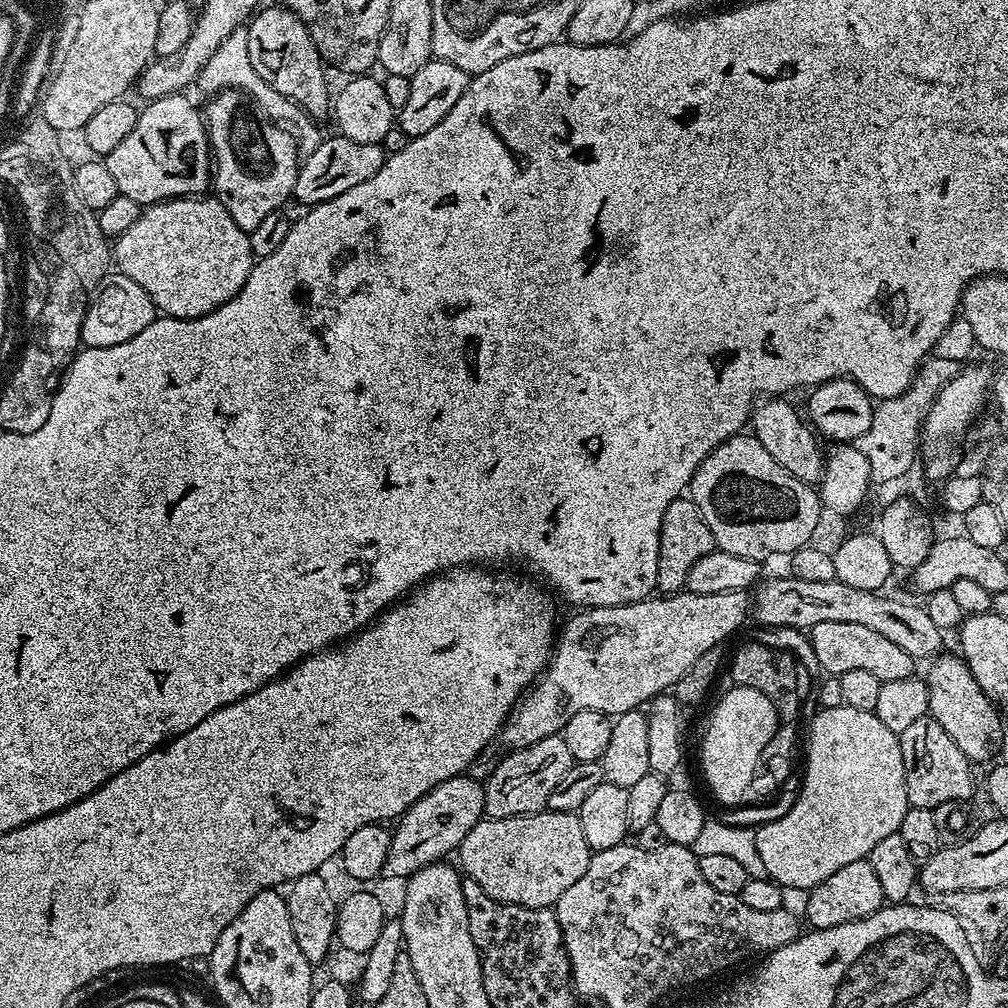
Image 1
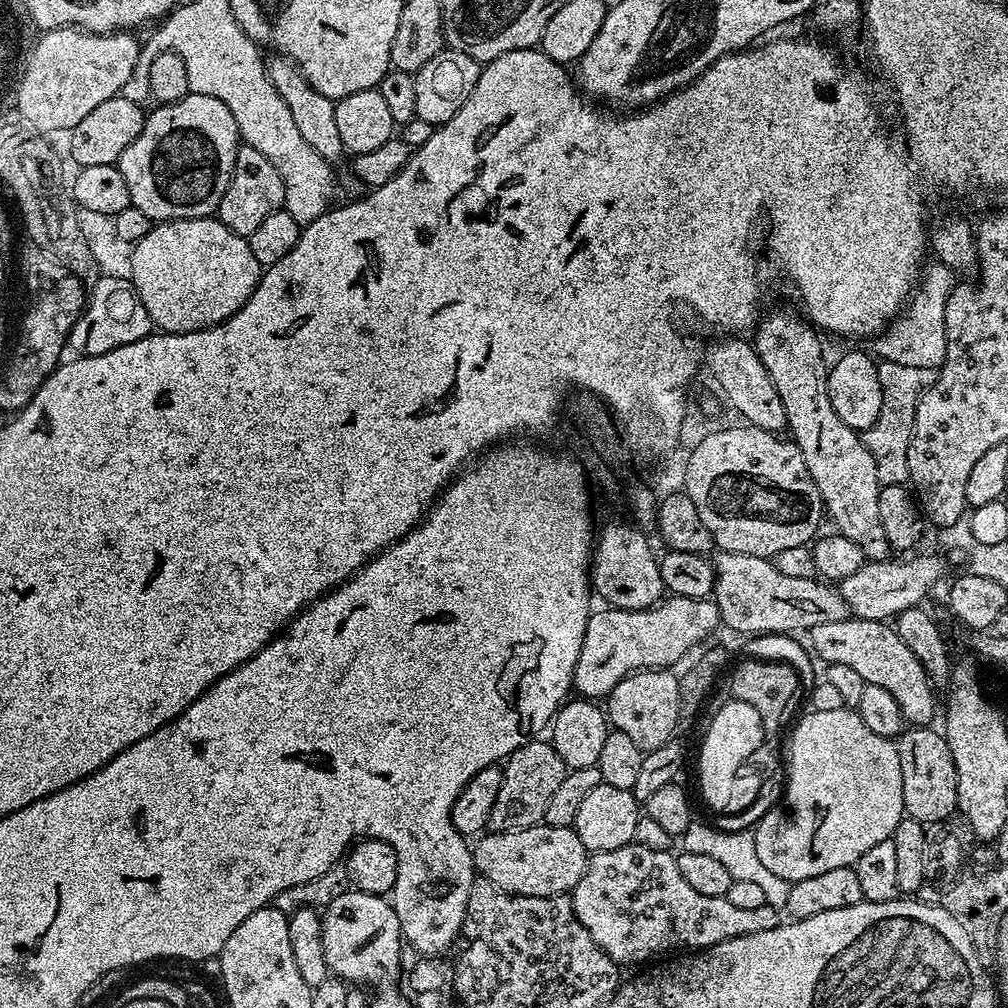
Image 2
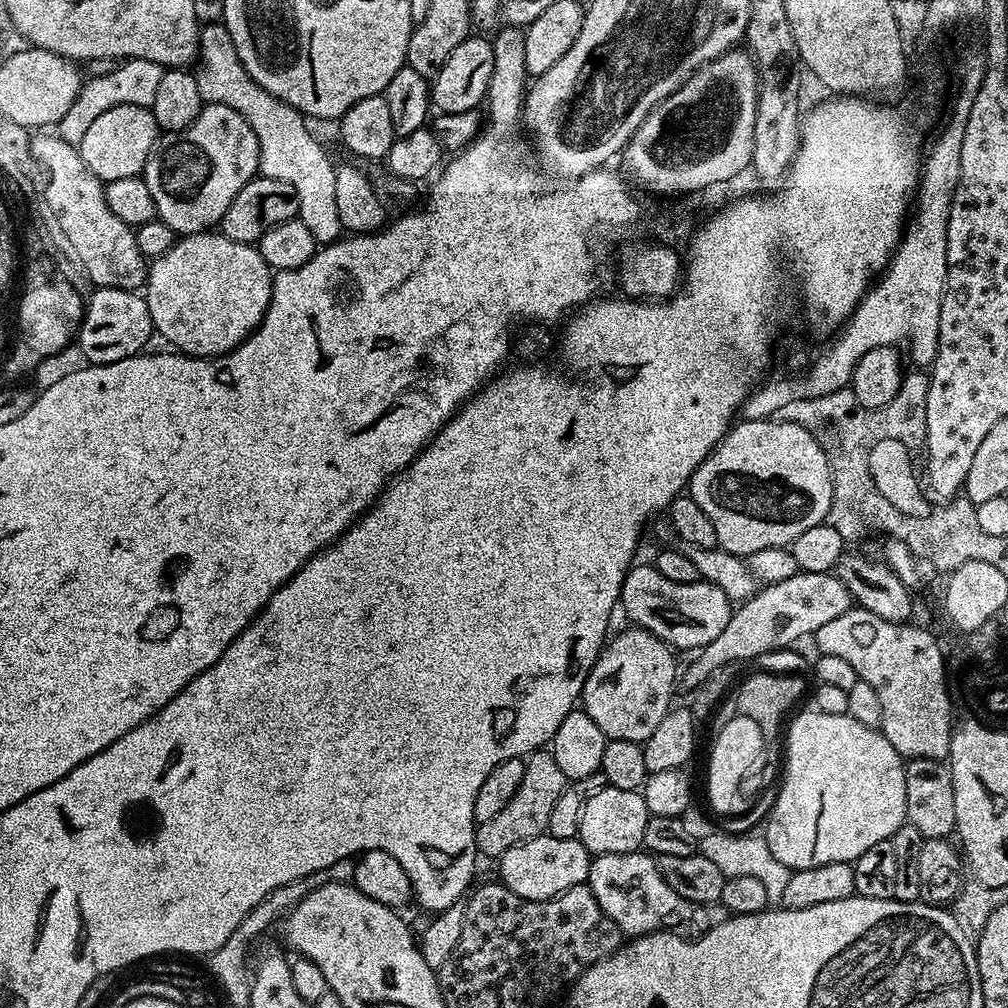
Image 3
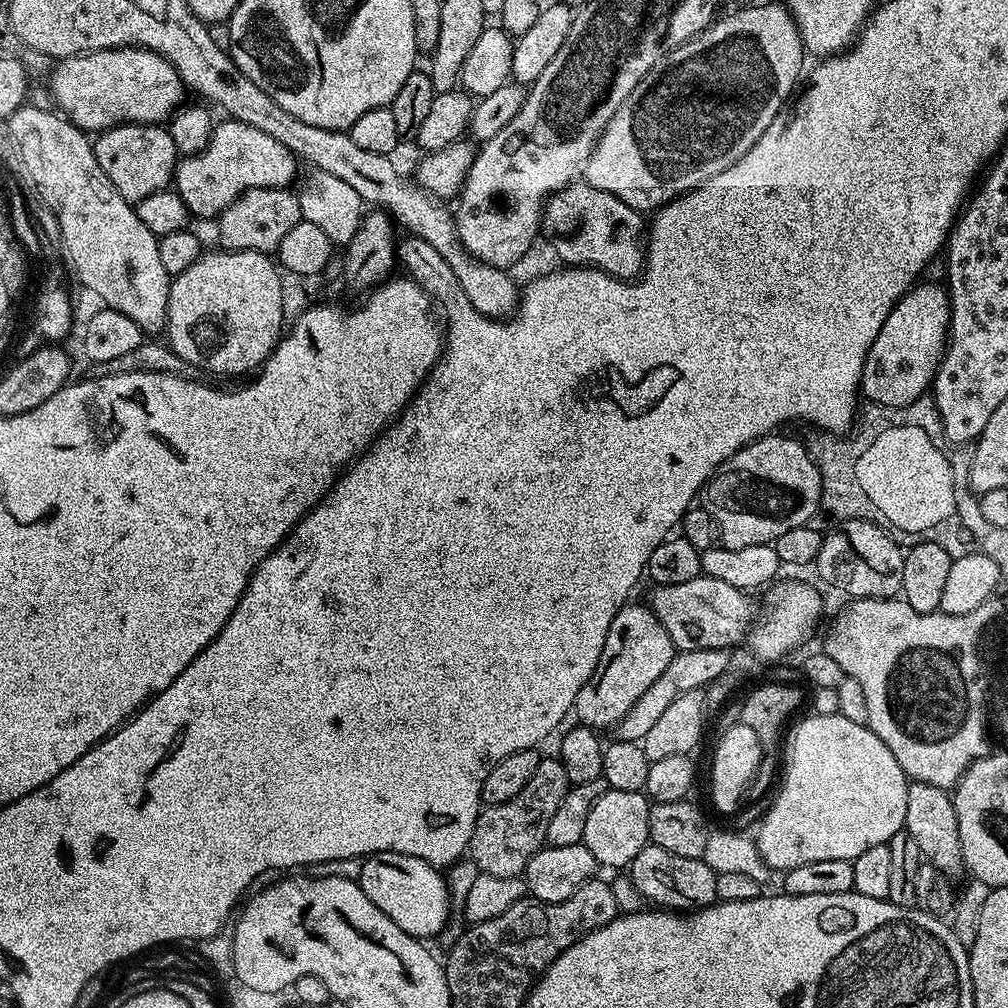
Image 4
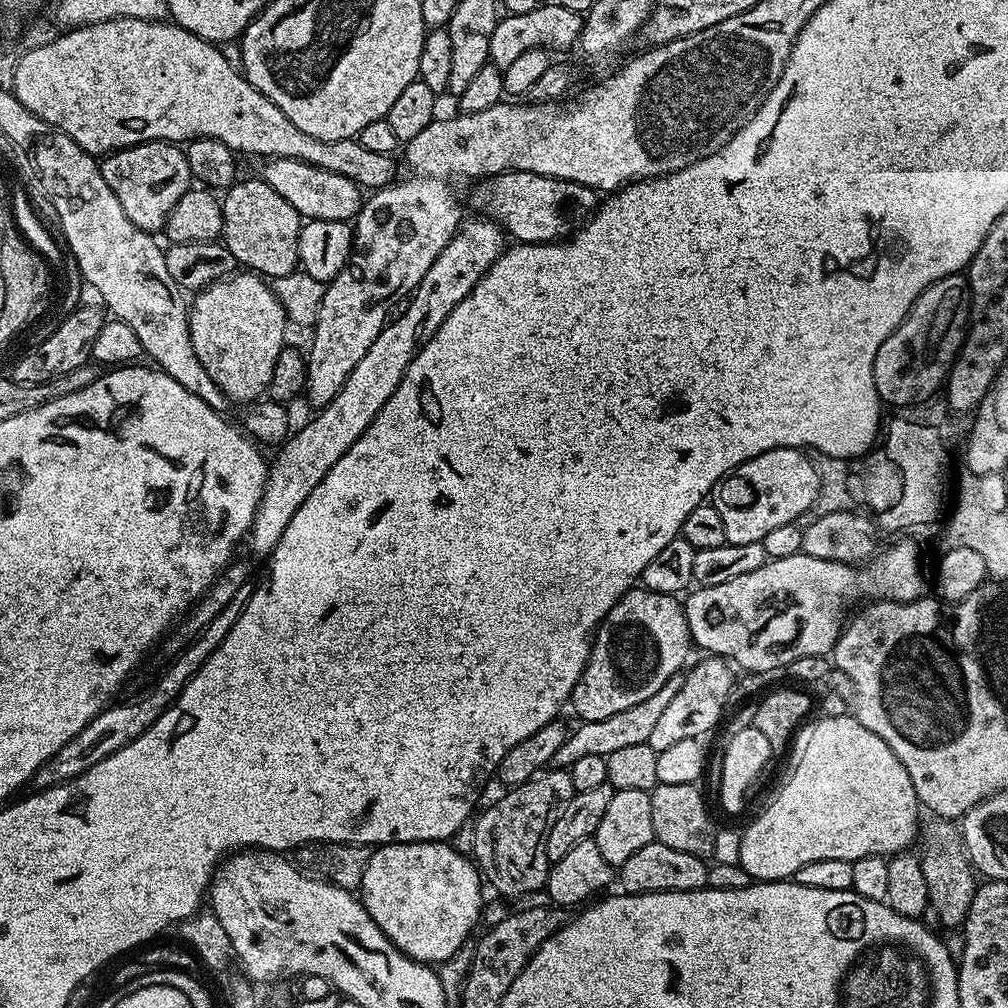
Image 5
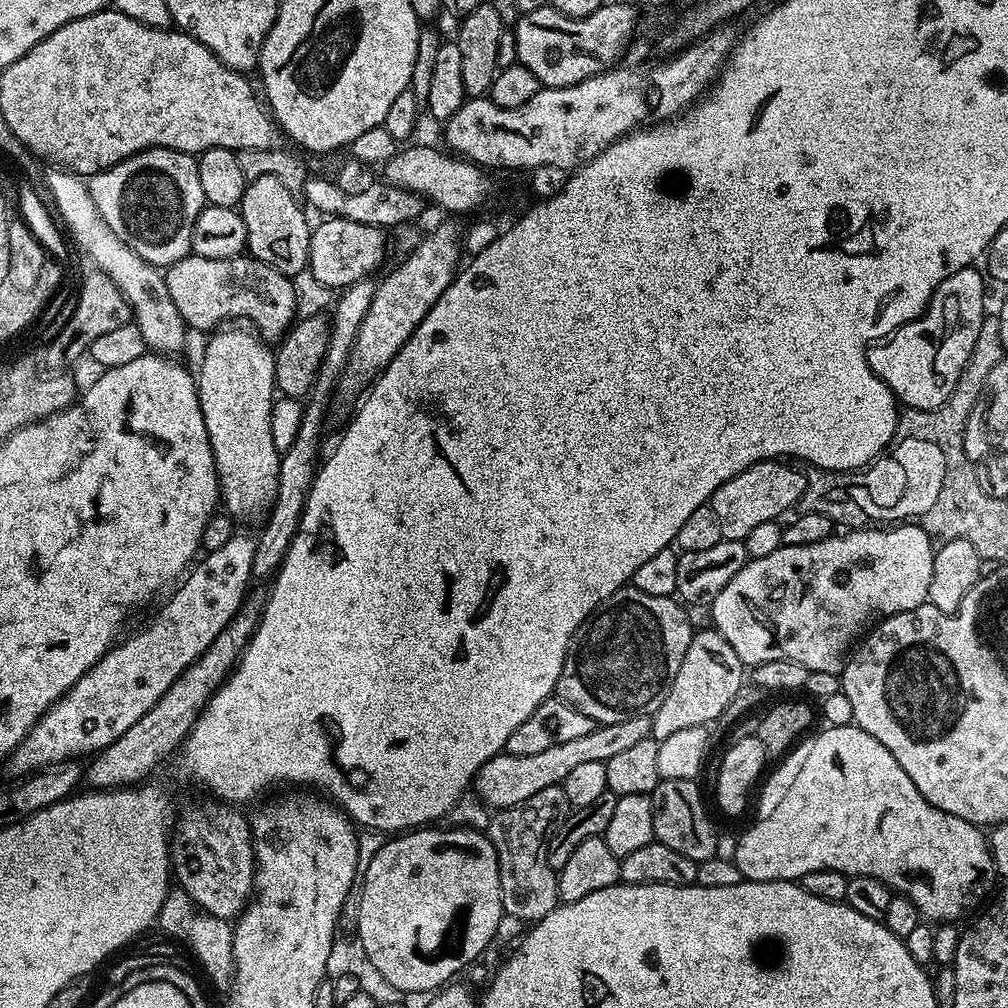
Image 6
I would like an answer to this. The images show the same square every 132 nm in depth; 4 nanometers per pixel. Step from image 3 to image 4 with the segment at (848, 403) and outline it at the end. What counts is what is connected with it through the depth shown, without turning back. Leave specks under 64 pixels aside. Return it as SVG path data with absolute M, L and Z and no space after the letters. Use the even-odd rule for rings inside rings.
M928 394L920 396L912 403L908 403L902 407L886 407L884 405L869 403L862 410L858 423L854 430L837 438L831 432L822 432L819 430L808 430L805 436L802 436L802 443L807 448L808 453L812 455L812 461L818 466L820 471L820 500L826 500L826 507L823 511L827 515L836 517L837 521L842 520L858 520L859 510L862 507L871 508L873 504L872 498L868 496L868 492L864 490L864 484L858 476L858 464L864 458L864 454L874 446L874 442L890 430L912 430L916 431L918 438L922 442L930 444L935 451L944 451L945 454L939 458L940 466L952 468L947 451L947 440L944 437L944 427L941 422L941 415L938 414L935 399Z

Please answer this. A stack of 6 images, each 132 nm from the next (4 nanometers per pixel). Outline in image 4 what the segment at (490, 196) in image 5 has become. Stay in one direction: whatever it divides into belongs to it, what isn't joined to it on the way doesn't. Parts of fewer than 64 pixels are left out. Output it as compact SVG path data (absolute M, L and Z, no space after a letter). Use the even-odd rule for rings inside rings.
M573 182L565 188L552 193L544 202L542 213L542 232L552 243L556 256L568 266L597 268L619 280L633 281L643 273L646 259L646 220L641 213L634 211L622 198L610 194L606 190L598 190L587 182Z

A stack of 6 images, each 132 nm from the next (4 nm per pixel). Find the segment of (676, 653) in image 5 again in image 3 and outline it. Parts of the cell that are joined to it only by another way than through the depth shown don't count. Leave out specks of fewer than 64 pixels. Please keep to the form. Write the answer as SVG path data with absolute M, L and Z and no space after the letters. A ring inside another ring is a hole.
M628 626L625 632L614 636L605 643L594 666L588 670L582 711L594 718L598 730L602 730L608 740L643 745L673 707L672 691L678 680L677 653L665 640L658 639L644 628Z

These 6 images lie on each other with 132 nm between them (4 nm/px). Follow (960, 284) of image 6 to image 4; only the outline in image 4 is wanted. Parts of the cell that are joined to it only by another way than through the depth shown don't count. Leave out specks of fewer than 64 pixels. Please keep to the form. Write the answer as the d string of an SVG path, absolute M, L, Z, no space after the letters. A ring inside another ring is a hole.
M917 283L909 288L890 310L878 338L870 346L864 359L860 392L868 395L871 403L886 407L902 407L914 402L931 389L936 371L944 358L950 322L950 298L947 287Z

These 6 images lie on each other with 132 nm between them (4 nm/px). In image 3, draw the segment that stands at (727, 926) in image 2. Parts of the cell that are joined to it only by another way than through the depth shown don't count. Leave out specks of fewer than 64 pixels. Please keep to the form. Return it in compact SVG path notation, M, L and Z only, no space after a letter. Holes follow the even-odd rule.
M647 851L606 854L593 859L588 879L589 890L598 898L598 906L620 927L625 937L635 938L651 932L697 928L703 934L726 922L729 912L718 904L695 904L677 894L662 878L656 860Z

